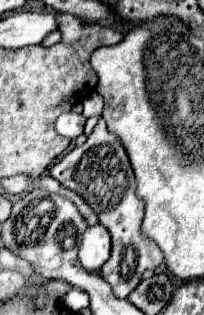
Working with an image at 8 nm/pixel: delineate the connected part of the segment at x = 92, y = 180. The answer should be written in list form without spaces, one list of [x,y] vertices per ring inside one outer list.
[[[101,118],[95,130],[89,134],[83,146],[75,146],[69,154],[63,156],[53,168],[51,176],[65,188],[77,192],[99,216],[99,224],[103,224],[113,240],[111,256],[101,268],[101,276],[111,284],[113,294],[117,298],[127,298],[131,290],[141,282],[141,274],[147,268],[157,268],[163,262],[163,252],[159,246],[141,234],[141,222],[145,216],[145,204],[137,196],[137,184],[133,176],[133,168],[129,156],[119,138],[107,128]]]

